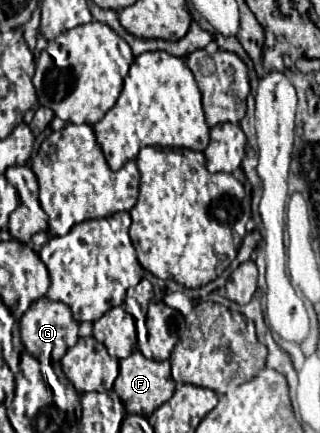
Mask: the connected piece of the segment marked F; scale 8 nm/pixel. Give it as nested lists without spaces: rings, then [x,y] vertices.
[[[135,350],[125,360],[119,360],[119,376],[115,380],[113,390],[117,392],[117,396],[121,396],[121,402],[125,404],[127,412],[149,416],[173,396],[175,380],[171,378],[171,366],[167,360],[163,360],[163,362],[149,360],[139,350]]]

